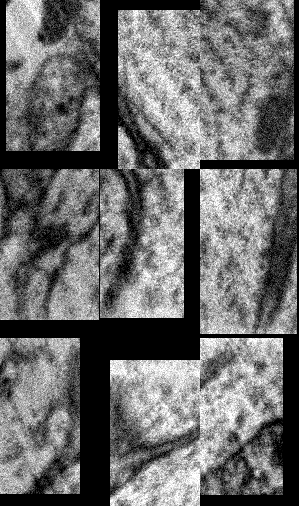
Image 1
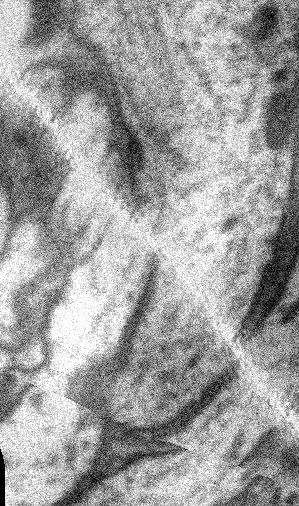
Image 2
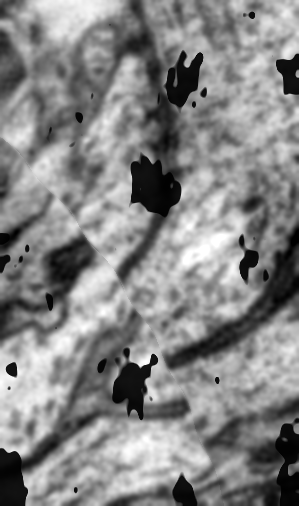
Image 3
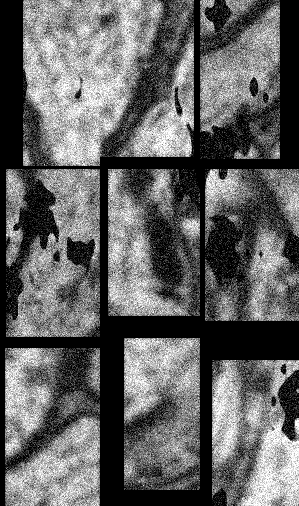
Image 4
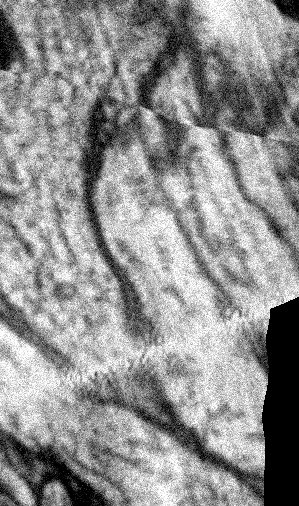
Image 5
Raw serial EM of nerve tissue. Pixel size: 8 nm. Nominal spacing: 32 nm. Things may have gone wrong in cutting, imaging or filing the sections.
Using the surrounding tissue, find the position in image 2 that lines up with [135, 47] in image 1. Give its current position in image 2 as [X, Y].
[133, 26]

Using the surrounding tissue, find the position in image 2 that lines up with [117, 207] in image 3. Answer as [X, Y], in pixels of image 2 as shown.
[109, 264]

